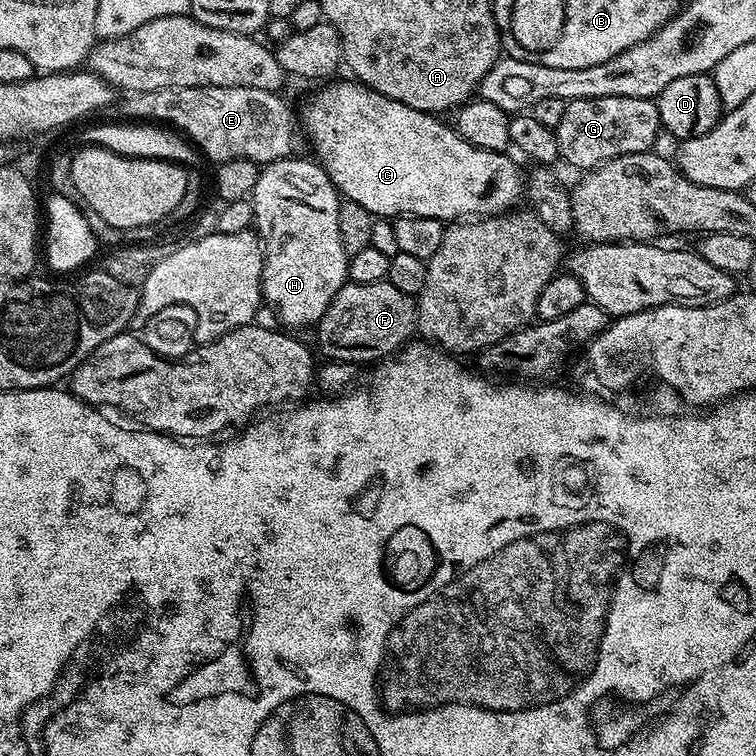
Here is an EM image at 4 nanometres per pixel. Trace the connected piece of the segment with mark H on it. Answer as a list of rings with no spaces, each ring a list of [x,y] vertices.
[[[289,158],[286,160],[275,160],[273,164],[263,165],[260,169],[260,177],[254,186],[251,194],[252,209],[254,210],[254,231],[260,237],[260,245],[264,247],[264,269],[262,270],[262,282],[260,283],[260,291],[263,299],[270,307],[276,311],[276,316],[281,320],[283,327],[288,330],[296,330],[292,328],[304,328],[307,324],[311,326],[319,325],[322,314],[326,314],[326,310],[330,306],[330,302],[334,302],[334,294],[338,294],[338,290],[342,290],[342,286],[349,283],[348,278],[348,257],[349,254],[342,246],[342,234],[338,234],[338,210],[342,203],[342,197],[332,184],[331,178],[326,175],[324,169],[320,167],[315,159],[300,160],[301,158]]]

